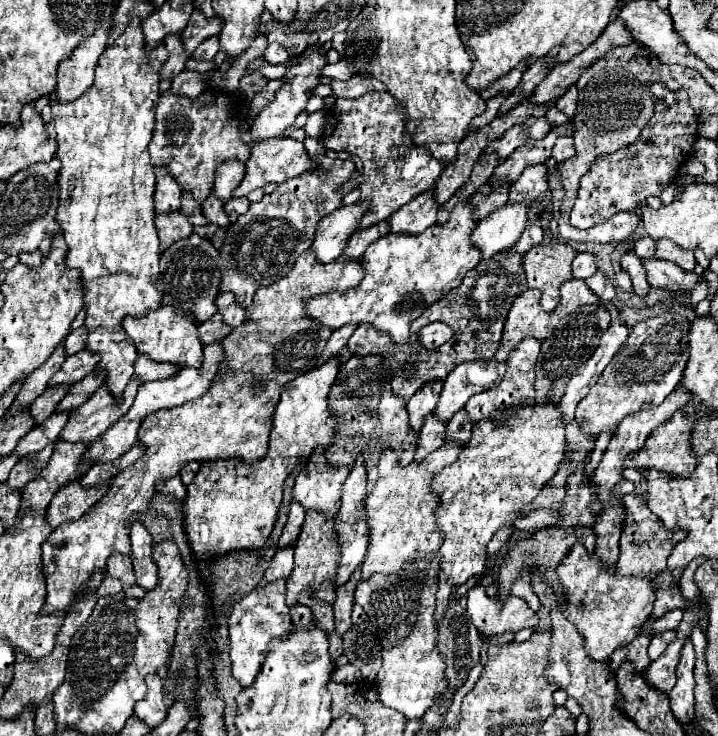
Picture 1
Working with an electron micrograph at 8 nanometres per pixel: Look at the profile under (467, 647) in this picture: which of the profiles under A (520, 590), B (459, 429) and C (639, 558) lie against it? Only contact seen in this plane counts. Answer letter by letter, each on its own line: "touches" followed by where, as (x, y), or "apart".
A: apart
B: apart
C: apart

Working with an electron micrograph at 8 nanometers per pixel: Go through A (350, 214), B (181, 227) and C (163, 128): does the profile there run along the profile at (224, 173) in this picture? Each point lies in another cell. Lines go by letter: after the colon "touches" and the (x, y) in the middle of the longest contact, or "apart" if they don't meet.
A: apart
B: apart
C: touches (220, 165)

